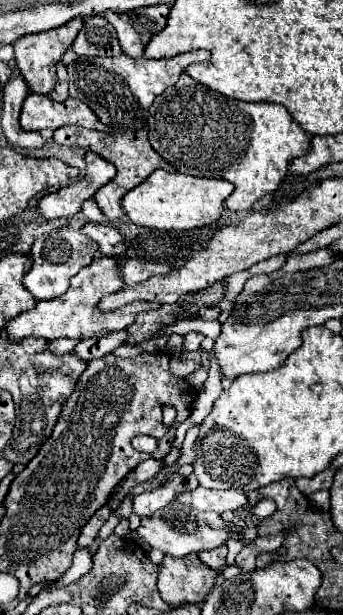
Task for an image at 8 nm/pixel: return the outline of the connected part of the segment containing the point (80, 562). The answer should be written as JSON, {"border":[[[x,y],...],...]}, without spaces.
{"border":[[[86,548],[84,552],[78,550],[78,552],[74,554],[72,566],[70,566],[68,572],[62,576],[62,580],[58,580],[54,586],[64,586],[64,584],[70,584],[70,582],[76,582],[76,580],[80,580],[90,568],[92,568],[92,558],[90,558],[90,554],[88,554],[88,548]]]}

